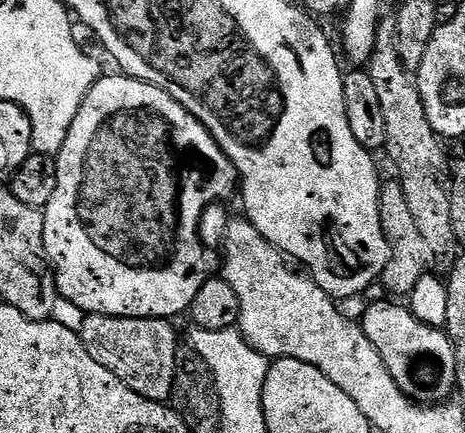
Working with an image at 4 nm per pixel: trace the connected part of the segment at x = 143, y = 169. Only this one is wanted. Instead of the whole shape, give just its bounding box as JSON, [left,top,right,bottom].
[42,75,238,319]

